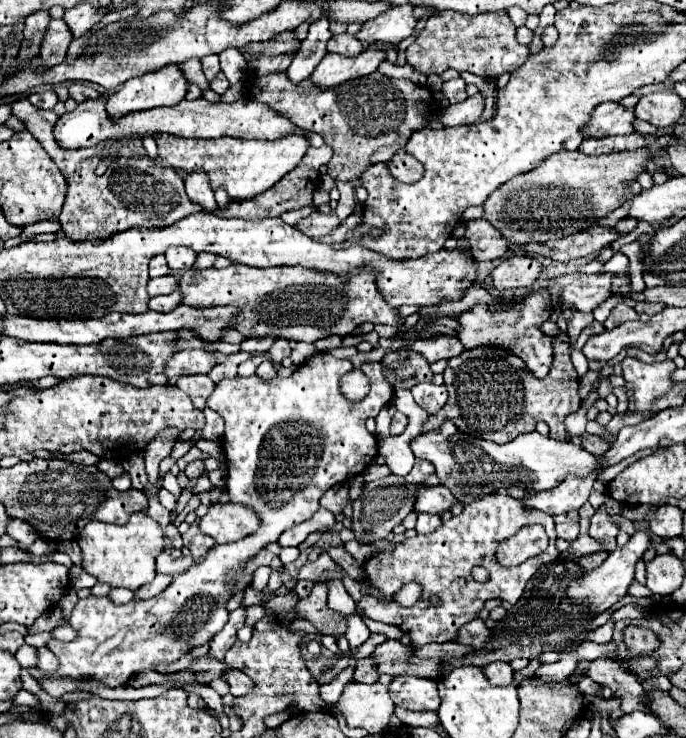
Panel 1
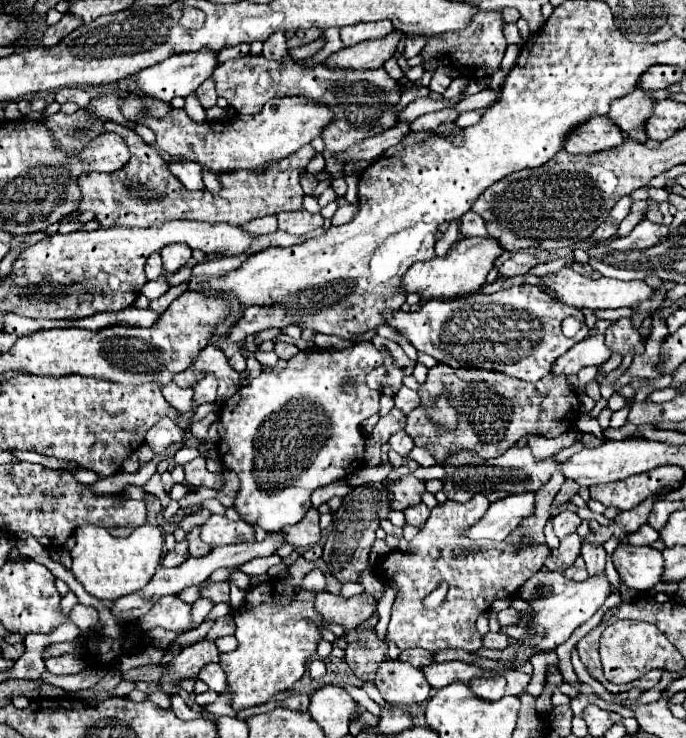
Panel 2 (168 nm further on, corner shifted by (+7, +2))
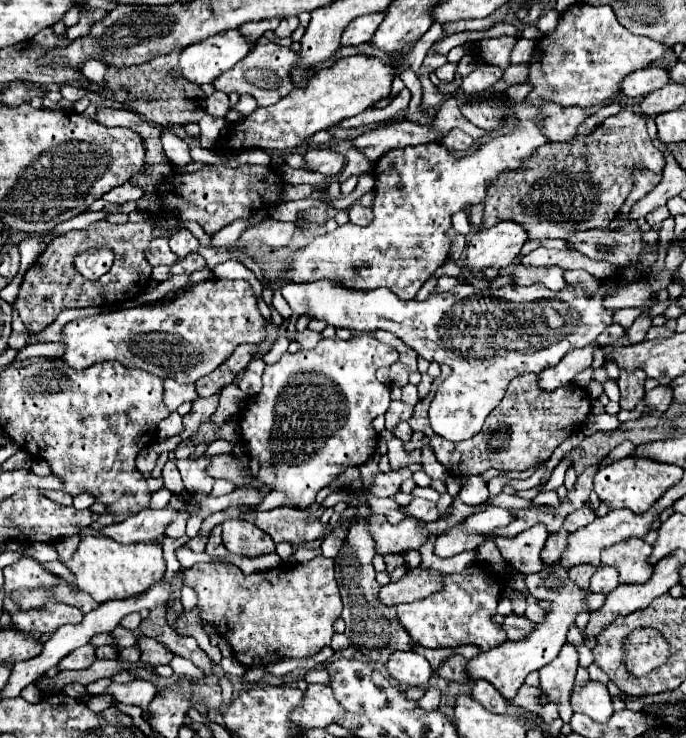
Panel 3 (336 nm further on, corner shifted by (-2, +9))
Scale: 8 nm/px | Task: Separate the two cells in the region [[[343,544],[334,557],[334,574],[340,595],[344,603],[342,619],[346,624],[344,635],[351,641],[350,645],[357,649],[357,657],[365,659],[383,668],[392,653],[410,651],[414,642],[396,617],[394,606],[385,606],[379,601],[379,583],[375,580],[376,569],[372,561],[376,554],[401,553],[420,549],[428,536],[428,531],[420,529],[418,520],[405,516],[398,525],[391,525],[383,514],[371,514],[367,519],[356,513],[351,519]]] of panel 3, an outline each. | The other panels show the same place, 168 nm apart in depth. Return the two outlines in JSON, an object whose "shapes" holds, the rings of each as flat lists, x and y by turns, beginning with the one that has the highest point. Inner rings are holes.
{"shapes":[[[356,513,349,522,343,544,334,557,335,579,345,606,342,611,342,619,346,624,344,635,351,641,350,645,357,649,357,657,383,668,392,653,410,651,414,642,397,619,394,606,385,606,379,601,380,586,375,580,376,569,372,563,376,556,376,545,369,520,360,518]],[[371,514,367,518,370,522,370,532,375,540,376,554,401,553,420,549,428,536,428,531,420,529,418,520,405,516,398,525,391,525,383,514]]]}

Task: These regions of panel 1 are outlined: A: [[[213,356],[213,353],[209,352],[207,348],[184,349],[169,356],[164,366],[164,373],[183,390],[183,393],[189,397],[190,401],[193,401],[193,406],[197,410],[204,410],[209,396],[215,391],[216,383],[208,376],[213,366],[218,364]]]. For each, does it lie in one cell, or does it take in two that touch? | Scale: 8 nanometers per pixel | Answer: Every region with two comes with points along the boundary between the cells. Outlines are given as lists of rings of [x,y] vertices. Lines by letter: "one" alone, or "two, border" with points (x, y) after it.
A: two, border (207, 374), (184, 374), (173, 380)

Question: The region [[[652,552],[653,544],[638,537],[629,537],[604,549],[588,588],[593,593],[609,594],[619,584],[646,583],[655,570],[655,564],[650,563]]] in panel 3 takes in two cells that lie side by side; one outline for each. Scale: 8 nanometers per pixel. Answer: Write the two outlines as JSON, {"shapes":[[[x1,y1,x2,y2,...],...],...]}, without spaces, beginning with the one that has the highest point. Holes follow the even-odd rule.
{"shapes":[[[629,537,600,553,600,564,616,567,620,584,646,583,651,579,655,564,650,563,653,544,638,537]],[[600,564,596,567,588,587,593,593,609,594,619,587,619,573,616,567]]]}

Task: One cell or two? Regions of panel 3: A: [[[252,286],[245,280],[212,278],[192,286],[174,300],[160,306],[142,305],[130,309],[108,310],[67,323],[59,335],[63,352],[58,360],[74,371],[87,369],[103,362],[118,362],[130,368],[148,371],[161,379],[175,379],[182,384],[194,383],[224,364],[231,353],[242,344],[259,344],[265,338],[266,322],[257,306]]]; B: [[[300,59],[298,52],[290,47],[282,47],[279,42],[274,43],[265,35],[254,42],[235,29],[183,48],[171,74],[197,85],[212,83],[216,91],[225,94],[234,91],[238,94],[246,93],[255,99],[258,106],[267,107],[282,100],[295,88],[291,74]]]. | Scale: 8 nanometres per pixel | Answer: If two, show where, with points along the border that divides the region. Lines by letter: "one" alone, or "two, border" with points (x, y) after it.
A: one
B: two, border (255, 42), (245, 56), (231, 68), (225, 70), (213, 83)

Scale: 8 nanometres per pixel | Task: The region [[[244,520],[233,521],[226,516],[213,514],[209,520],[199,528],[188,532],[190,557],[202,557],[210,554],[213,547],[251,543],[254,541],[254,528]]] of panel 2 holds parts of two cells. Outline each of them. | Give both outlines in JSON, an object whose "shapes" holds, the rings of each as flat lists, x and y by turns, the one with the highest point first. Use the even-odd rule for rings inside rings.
{"shapes":[[[213,514,202,526,201,540,209,546,217,547,229,544,251,543,254,541,254,528,244,520,233,521,226,516]],[[194,528,191,532,188,532,187,542,189,542,189,550,190,550,190,557,202,557,210,554,213,550,212,546,209,544,205,544,203,540,201,540,201,530,199,528]]]}

